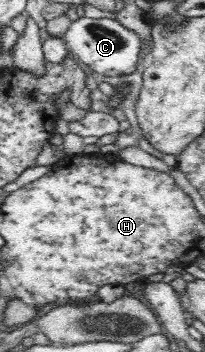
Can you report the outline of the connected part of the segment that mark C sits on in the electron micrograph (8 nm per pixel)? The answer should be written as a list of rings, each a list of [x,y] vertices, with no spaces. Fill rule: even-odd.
[[[83,16],[70,24],[63,39],[77,60],[81,59],[91,70],[106,76],[132,73],[143,46],[136,32],[127,30],[118,19],[110,18],[92,19]]]

